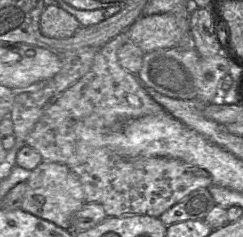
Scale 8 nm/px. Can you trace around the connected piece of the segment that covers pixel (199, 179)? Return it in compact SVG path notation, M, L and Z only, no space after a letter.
M127 30L115 36L113 39L108 41L102 47L99 48L95 55L93 65L89 72L85 74L80 80L75 84L70 86L65 90L55 101L52 103L45 112L41 115L39 120L36 122L34 128L28 135L25 144L36 150L45 162L60 163L66 165L70 170L72 170L79 178L84 192L84 201L86 203L96 203L103 207L106 216L131 216L135 214L148 215L152 217L161 216L164 212L169 210L171 207L181 202L185 197L187 197L192 192L198 189L208 189L212 185L211 175L204 169L196 166L192 166L180 159L173 159L167 157L141 157L141 158L123 158L118 156L110 148L106 146L106 138L112 133L121 129L124 121L130 119L137 119L148 115L163 115L166 111L162 108L155 100L153 100L149 94L146 92L144 87L141 85L140 80L134 74L126 71L118 62L118 51L124 43L129 42Z

